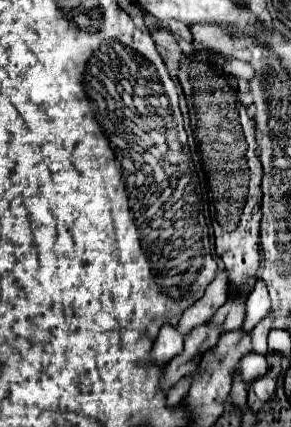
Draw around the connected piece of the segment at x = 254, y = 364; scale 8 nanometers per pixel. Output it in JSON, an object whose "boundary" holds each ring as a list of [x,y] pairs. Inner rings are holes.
{"boundary":[[[249,352],[247,356],[243,356],[241,368],[239,368],[239,374],[241,374],[241,380],[243,380],[243,382],[253,382],[253,380],[257,380],[261,374],[265,374],[265,372],[267,372],[265,356],[253,354],[253,352]]]}

